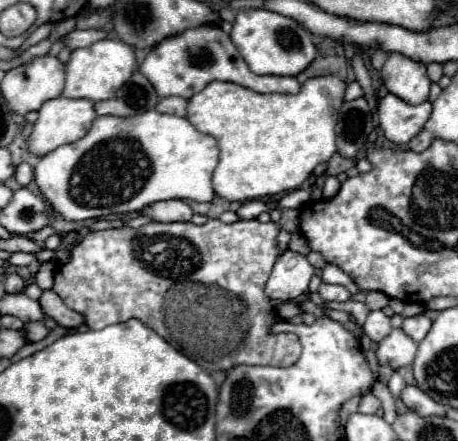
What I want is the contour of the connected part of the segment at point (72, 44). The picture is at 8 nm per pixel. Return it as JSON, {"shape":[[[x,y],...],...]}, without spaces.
{"shape":[[[75,29],[69,35],[65,35],[63,41],[65,41],[65,47],[69,47],[73,51],[73,49],[79,49],[79,47],[89,47],[95,41],[105,39],[105,37],[107,37],[107,33],[101,31],[101,29],[85,29],[85,31]]]}

